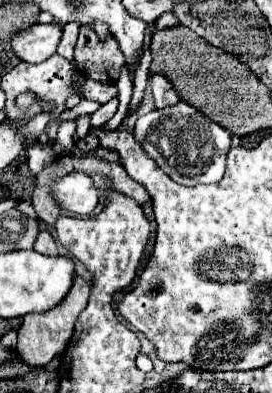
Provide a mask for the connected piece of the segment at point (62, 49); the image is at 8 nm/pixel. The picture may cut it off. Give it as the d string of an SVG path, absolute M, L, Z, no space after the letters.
M69 22L69 24L65 24L65 26L63 26L61 42L59 42L59 46L57 46L57 54L63 56L63 58L67 58L67 60L71 60L73 64L75 64L75 60L73 60L73 48L75 48L75 42L77 42L77 34L79 34L79 22Z

